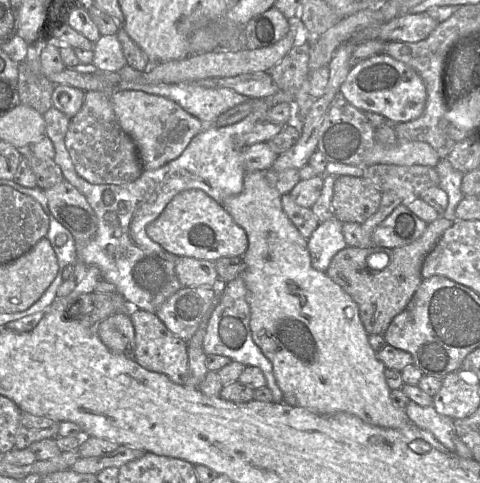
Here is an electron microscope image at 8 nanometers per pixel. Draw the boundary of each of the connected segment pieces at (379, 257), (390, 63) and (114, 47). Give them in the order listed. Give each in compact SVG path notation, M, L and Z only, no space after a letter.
M439 217L428 223L424 233L408 245L397 248L346 246L333 256L326 273L357 303L368 334L383 335L393 318L406 308L423 280L421 268L426 256L453 223Z
M381 53L353 64L339 89L339 96L364 112L381 114L393 123L408 122L421 116L427 92L419 74L410 66Z
M117 34L101 35L94 43L93 52L92 64L103 72L118 73L127 65Z

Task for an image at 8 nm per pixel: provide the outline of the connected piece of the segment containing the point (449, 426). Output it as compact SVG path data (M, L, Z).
M411 400L404 410L411 423L432 433L450 451L456 451L453 419L439 414L433 406L423 407Z

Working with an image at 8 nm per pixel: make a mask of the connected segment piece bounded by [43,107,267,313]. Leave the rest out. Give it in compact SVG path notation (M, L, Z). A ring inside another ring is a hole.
M51 107L43 117L45 135L55 150L53 160L60 167L64 179L85 196L98 220L96 236L81 250L81 260L87 266L98 267L102 279L114 284L127 302L140 310L156 313L182 287L175 272L179 257L151 240L146 227L162 213L175 195L184 190L202 190L220 204L226 198L240 194L246 172L241 157L241 152L247 148L243 135L250 132L256 123L267 120L266 114L267 111L255 111L235 124L206 128L192 138L176 159L158 169L143 170L133 182L114 185L91 184L76 172L65 146L71 118Z

